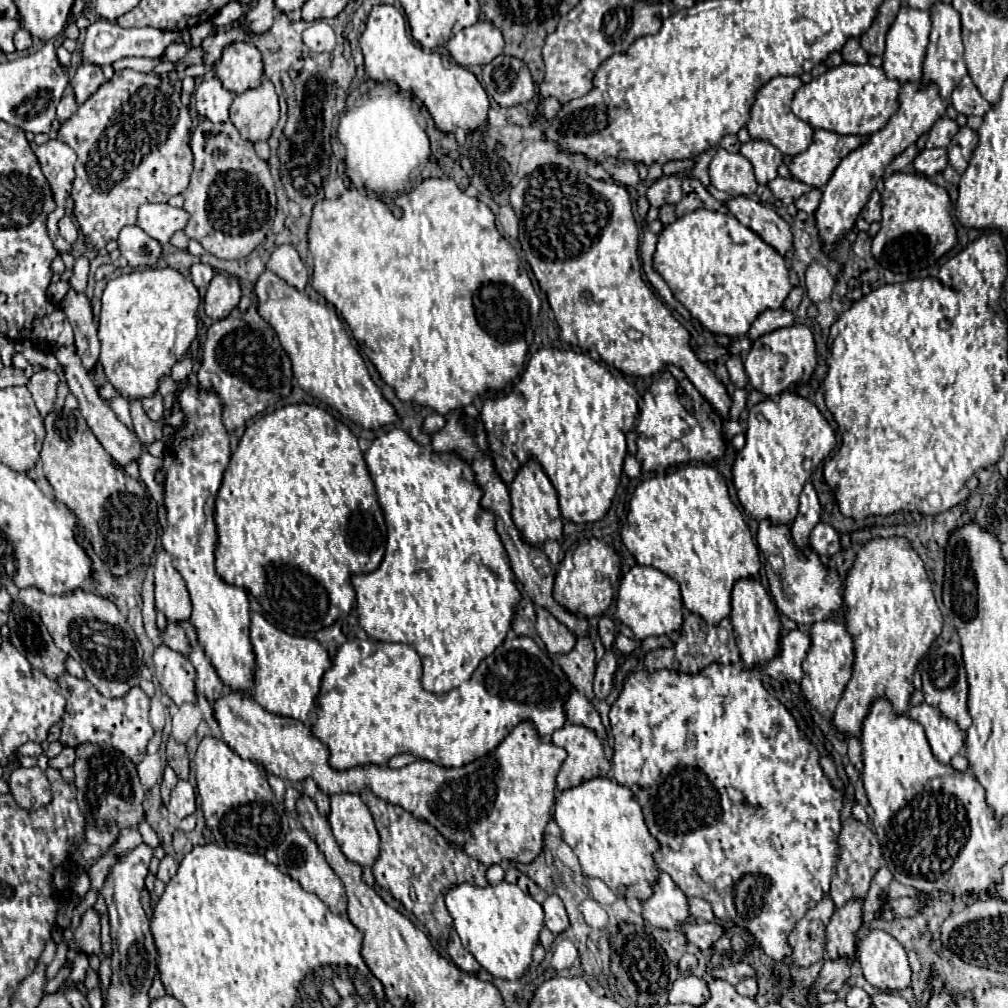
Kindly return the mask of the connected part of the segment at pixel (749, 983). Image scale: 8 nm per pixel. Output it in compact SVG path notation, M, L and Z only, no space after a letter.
M745 978L735 988L737 988L739 994L749 996L749 998L755 998L755 994L757 994L757 980L755 978Z

